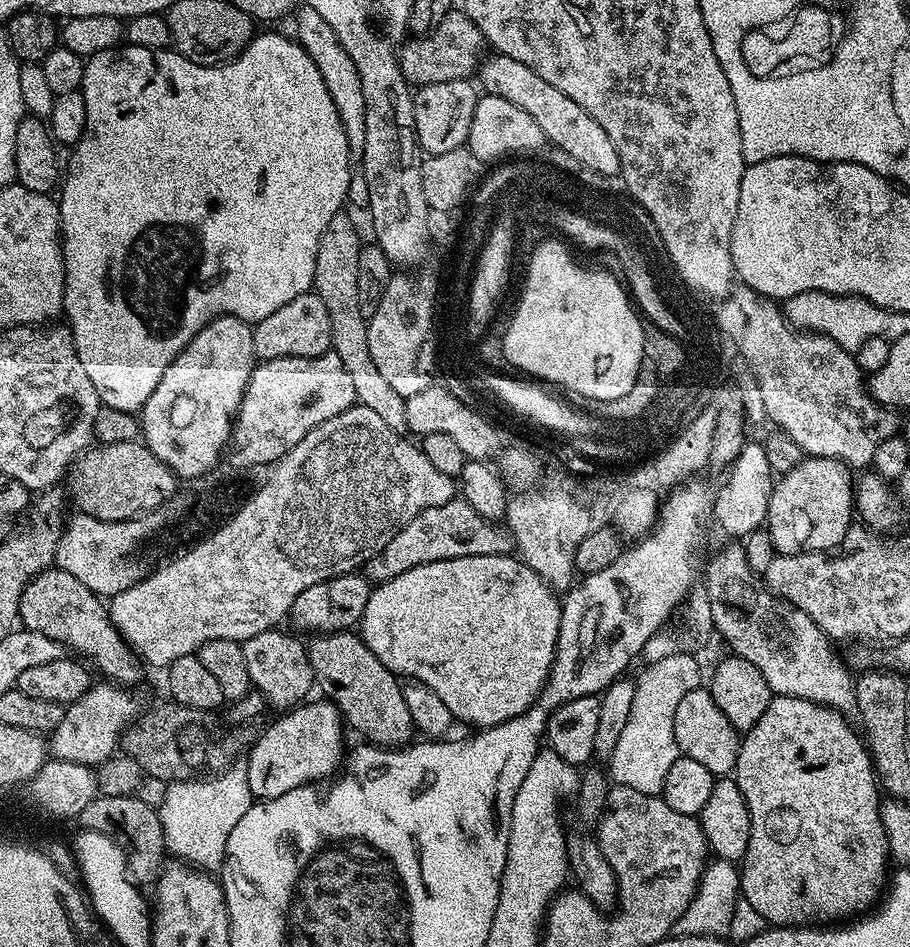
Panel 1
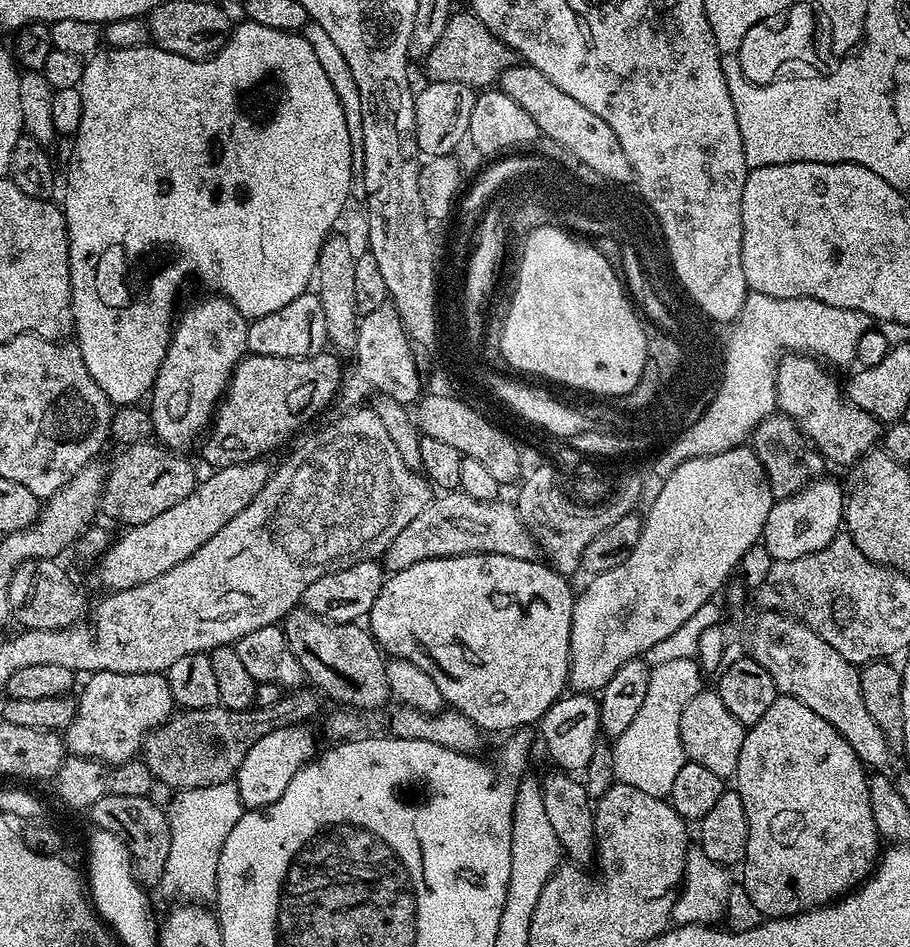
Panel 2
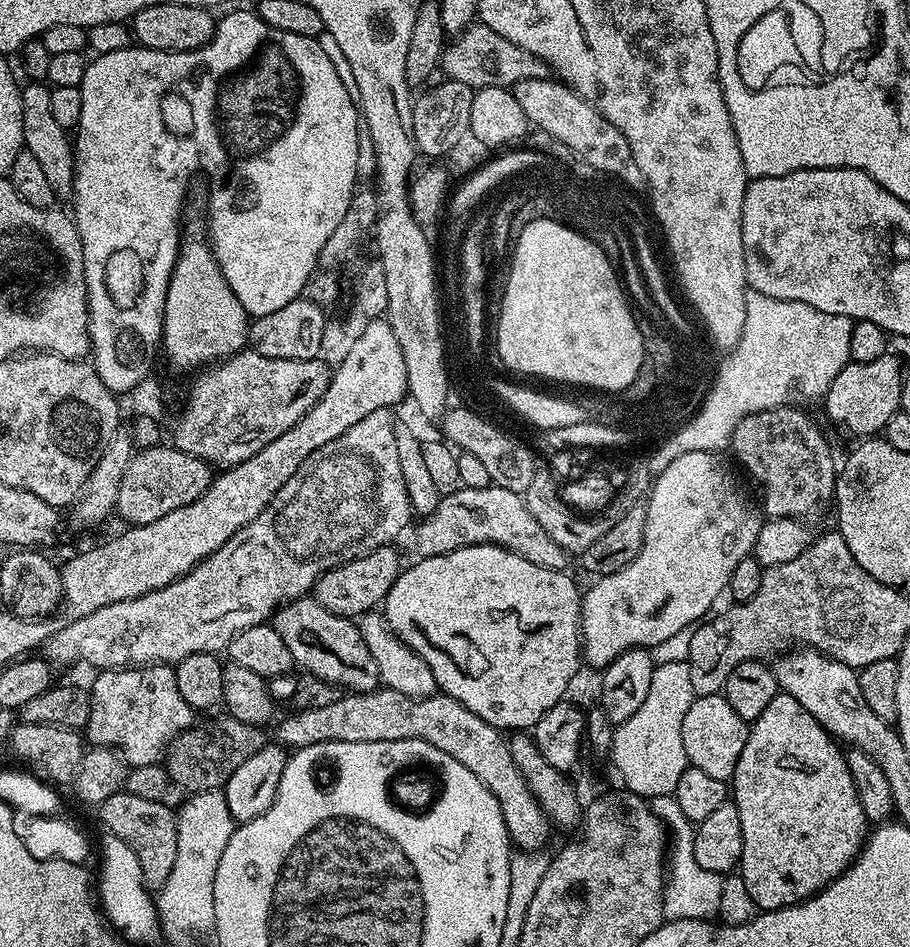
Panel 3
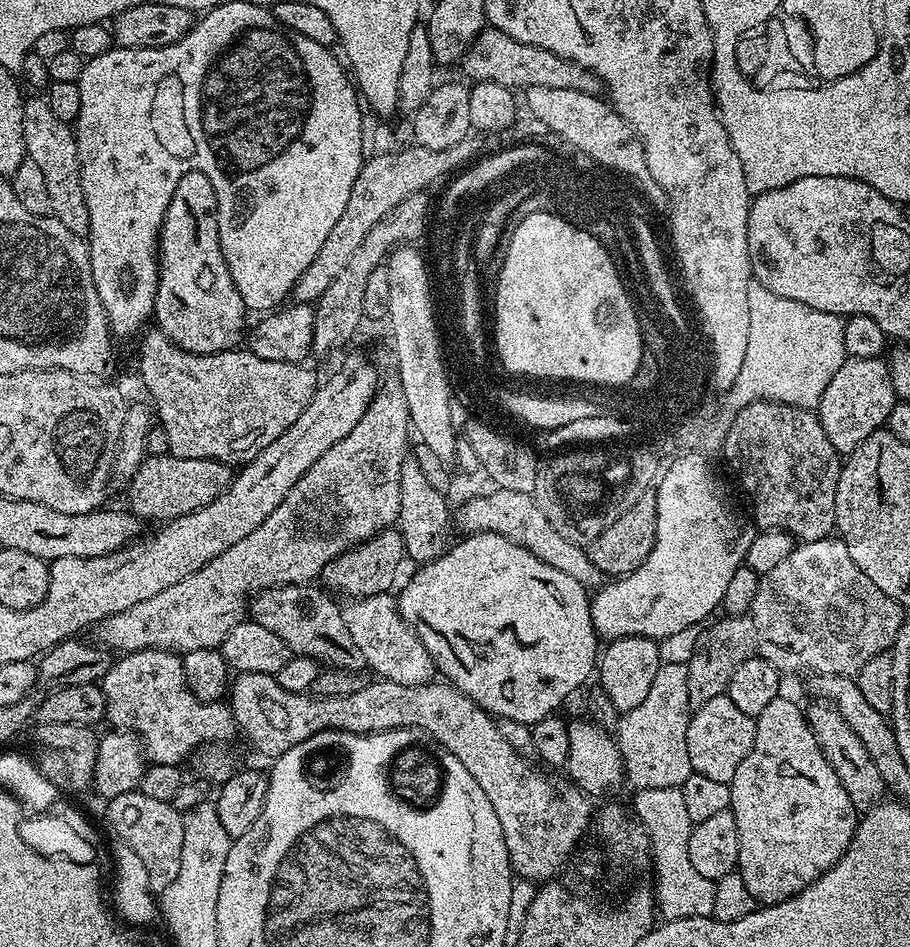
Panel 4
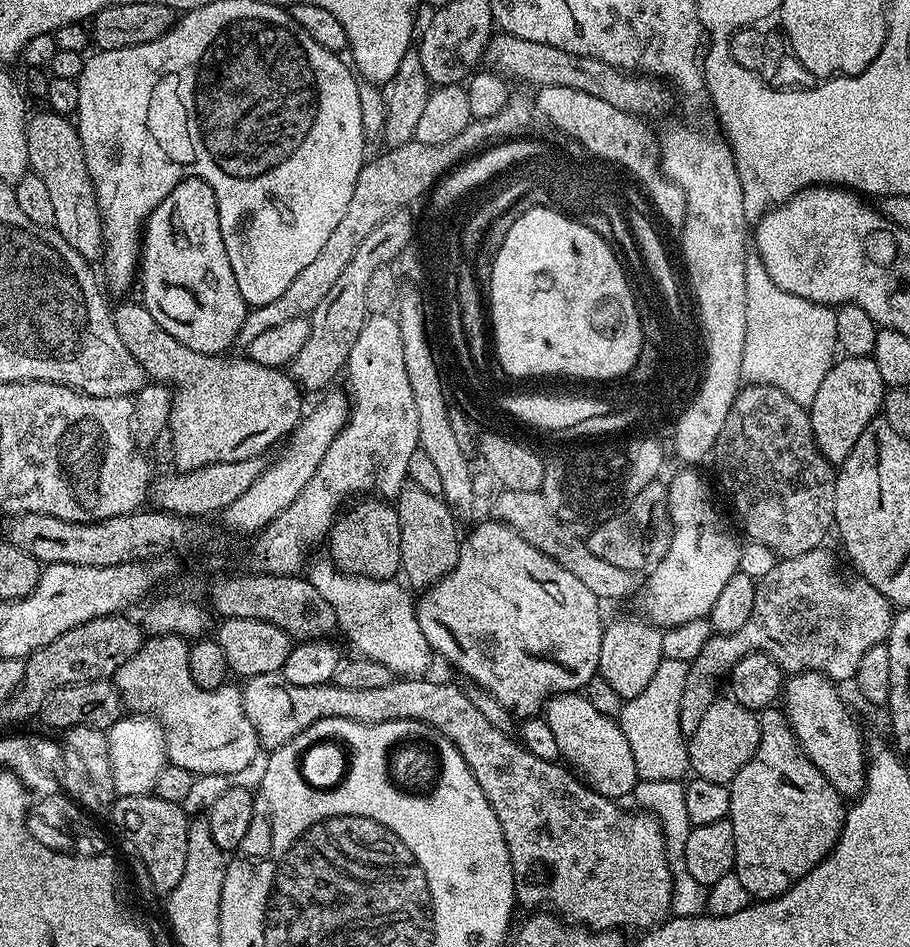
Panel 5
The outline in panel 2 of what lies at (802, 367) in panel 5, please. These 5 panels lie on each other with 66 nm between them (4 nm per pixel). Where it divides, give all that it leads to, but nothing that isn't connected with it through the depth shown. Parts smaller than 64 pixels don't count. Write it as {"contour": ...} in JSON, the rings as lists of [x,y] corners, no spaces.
{"contour":[[[749,291],[742,306],[741,321],[732,324],[727,333],[720,389],[705,413],[706,418],[732,425],[734,432],[747,441],[752,431],[777,411],[776,365],[782,354],[807,354],[829,365],[851,365],[858,341],[869,327],[869,316],[858,310],[839,309],[817,298],[776,298]]]}

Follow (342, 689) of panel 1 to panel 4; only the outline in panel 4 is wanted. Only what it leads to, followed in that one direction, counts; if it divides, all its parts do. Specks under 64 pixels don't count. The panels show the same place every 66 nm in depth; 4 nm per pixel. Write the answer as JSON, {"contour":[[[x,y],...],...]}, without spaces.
{"contour":[[[309,582],[307,584],[284,584],[281,588],[261,588],[251,597],[250,619],[258,622],[258,626],[266,626],[266,630],[278,634],[278,638],[282,638],[282,642],[286,642],[289,653],[305,656],[324,666],[351,672],[361,671],[365,667],[362,650],[358,650],[354,638],[350,638],[350,630],[346,630],[341,605],[339,603],[336,605],[332,601],[335,599],[323,587],[315,588],[316,586],[315,583]]]}

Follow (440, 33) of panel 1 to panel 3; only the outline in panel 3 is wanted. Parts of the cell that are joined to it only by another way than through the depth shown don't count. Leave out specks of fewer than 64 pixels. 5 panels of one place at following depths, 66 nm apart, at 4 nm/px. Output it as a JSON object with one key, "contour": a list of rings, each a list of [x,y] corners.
{"contour":[[[473,22],[466,31],[455,37],[446,47],[441,56],[441,73],[450,80],[462,82],[463,85],[477,88],[506,88],[526,78],[549,79],[550,69],[542,58],[530,54],[530,50],[522,50],[522,46],[514,46],[510,42],[490,30],[490,26]]]}

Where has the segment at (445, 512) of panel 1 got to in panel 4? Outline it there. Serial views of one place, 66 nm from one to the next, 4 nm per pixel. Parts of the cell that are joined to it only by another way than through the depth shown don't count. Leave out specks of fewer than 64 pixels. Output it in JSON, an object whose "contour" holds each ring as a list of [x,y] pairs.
{"contour":[[[496,488],[489,496],[472,496],[454,508],[454,524],[461,528],[461,533],[493,532],[502,534],[502,538],[510,538],[522,550],[530,550],[534,558],[546,562],[546,566],[554,566],[554,570],[562,570],[569,578],[574,578],[583,588],[595,590],[601,587],[602,574],[594,562],[590,562],[587,547],[570,542],[554,526],[550,526],[550,518],[542,514],[538,502],[527,492]]]}

